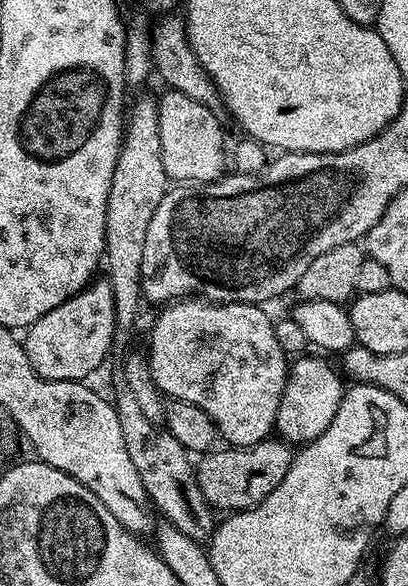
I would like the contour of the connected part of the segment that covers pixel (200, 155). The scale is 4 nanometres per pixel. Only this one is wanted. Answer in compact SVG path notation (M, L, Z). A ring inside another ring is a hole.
M173 90L163 91L163 96L157 97L158 117L160 118L160 154L164 158L164 170L167 177L174 182L193 182L208 184L211 180L223 175L228 164L228 144L222 133L219 113L213 112L208 106L196 102L196 98L188 98L188 94L180 94Z

